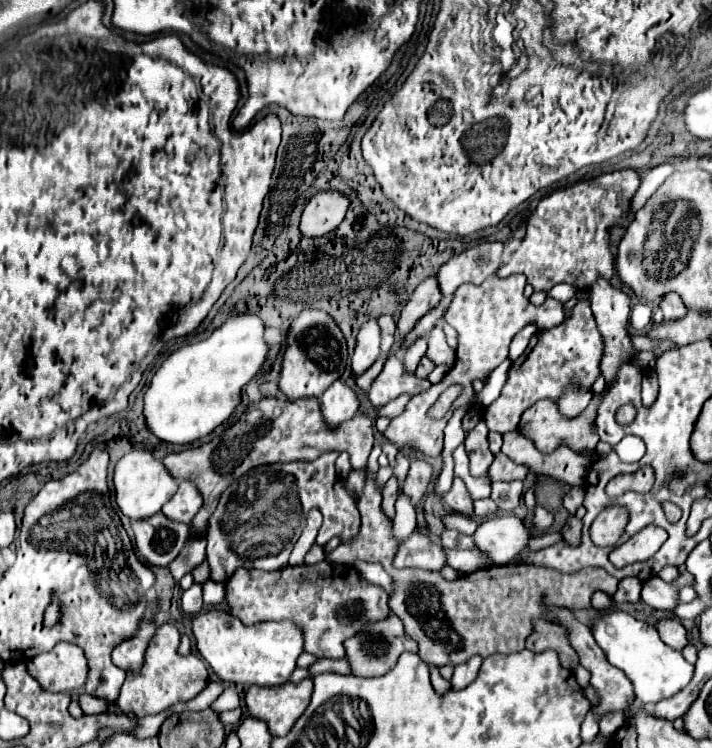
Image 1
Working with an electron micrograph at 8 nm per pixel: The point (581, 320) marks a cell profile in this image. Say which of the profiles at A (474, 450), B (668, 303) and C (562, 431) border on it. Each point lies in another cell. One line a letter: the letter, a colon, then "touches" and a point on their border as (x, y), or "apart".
A: touches (485, 423)
B: apart
C: touches (532, 405)

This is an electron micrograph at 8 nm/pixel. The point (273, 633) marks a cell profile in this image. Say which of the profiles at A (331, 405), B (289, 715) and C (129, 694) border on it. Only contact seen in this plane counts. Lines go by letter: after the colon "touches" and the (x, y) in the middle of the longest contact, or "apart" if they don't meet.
A: apart
B: touches (269, 686)
C: touches (203, 660)

